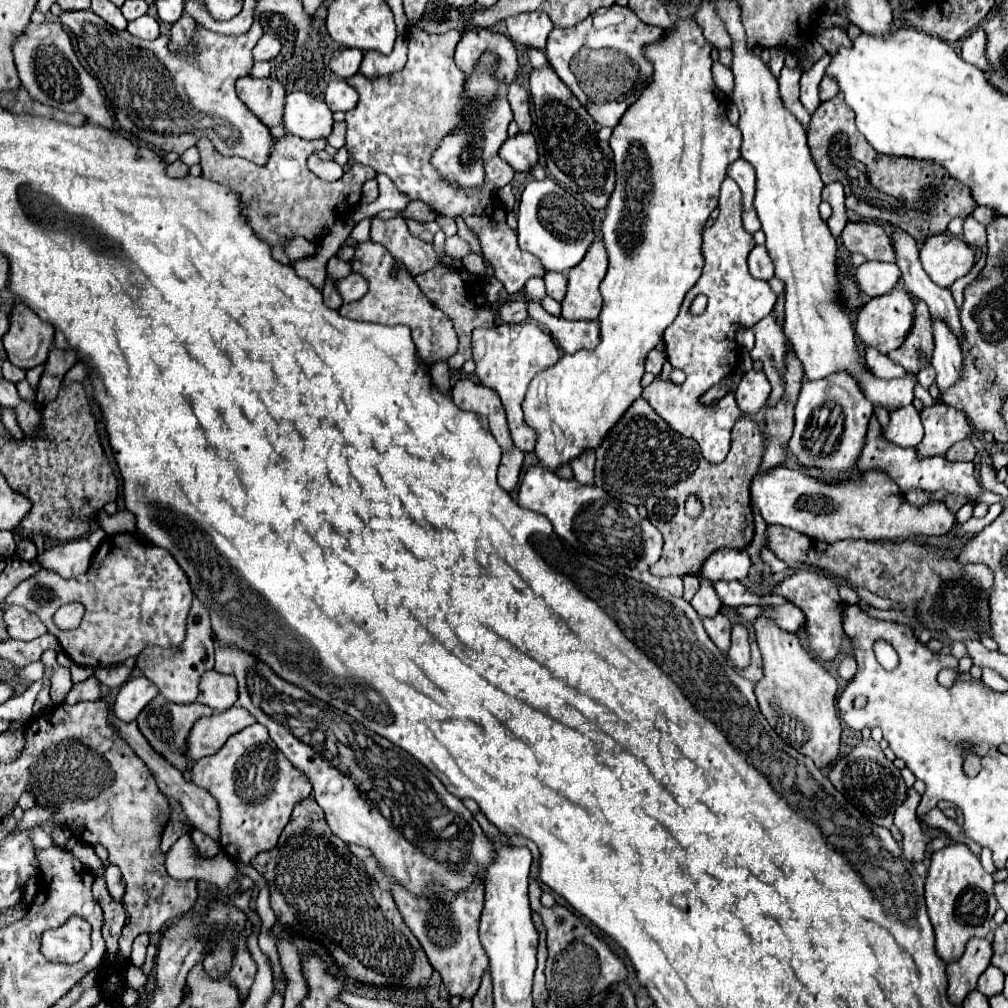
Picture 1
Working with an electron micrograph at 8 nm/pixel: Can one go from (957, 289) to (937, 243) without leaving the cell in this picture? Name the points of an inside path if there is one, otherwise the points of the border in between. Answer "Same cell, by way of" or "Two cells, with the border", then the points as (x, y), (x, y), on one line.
Two cells, with the border (949, 288), (951, 288), (951, 286), (953, 285), (953, 283), (955, 283), (955, 281), (957, 281), (957, 279), (966, 276), (973, 269), (976, 263)

